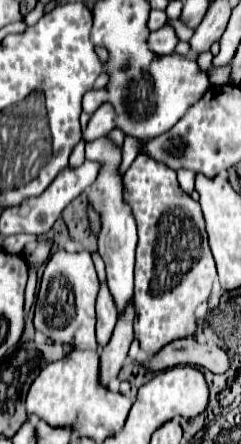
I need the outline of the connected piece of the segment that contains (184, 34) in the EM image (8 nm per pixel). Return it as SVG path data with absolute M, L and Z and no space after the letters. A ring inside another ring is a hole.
M168 19L166 24L171 24L177 32L177 36L180 40L189 41L194 33L194 29L188 28L181 20Z

